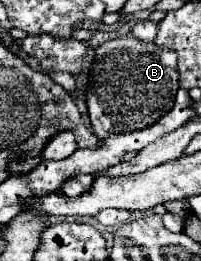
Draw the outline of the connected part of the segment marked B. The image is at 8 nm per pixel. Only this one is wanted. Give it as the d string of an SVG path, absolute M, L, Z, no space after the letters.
M128 34L126 38L114 38L100 44L94 50L94 60L88 70L88 90L86 90L86 106L94 134L98 138L104 138L108 132L132 132L132 130L142 130L142 126L154 124L172 108L176 90L178 90L178 70L176 70L174 50L156 46L154 42L148 44L140 42L132 34Z

